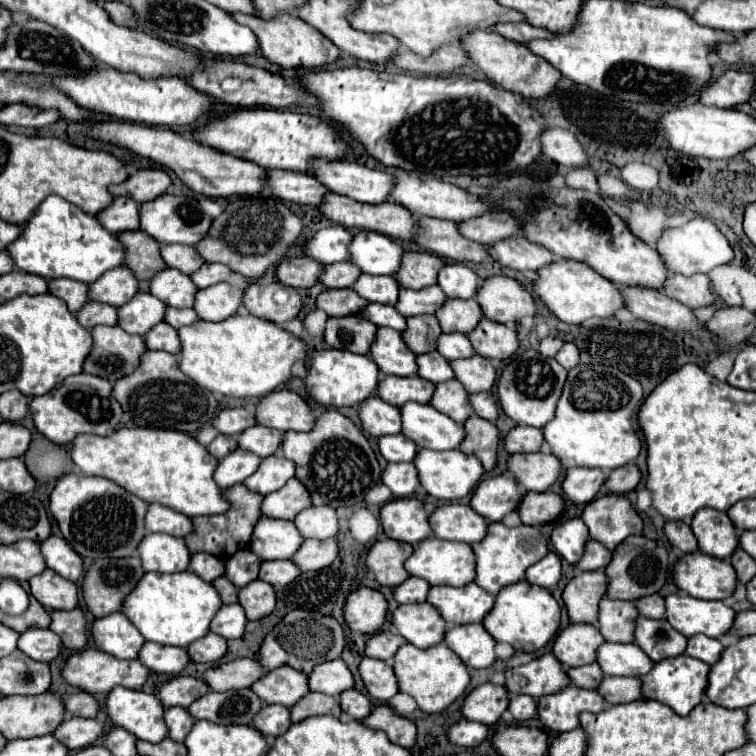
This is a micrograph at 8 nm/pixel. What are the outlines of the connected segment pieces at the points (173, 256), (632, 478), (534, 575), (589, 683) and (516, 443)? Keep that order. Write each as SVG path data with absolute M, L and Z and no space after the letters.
M164 244L160 246L160 256L166 262L166 266L176 268L184 274L196 272L204 262L194 246L184 246L184 244Z
M626 464L622 468L614 468L606 478L606 488L612 494L626 494L636 488L640 482L640 470L636 464Z
M548 552L548 556L544 556L542 560L538 560L526 570L526 580L530 584L536 584L548 590L554 588L560 580L560 558L554 552Z
M588 664L588 666L578 666L578 668L568 668L566 676L570 678L570 682L578 688L588 688L588 690L596 690L596 686L602 680L602 670L600 666Z
M516 426L504 436L504 448L506 452L538 452L544 442L542 430L532 426Z

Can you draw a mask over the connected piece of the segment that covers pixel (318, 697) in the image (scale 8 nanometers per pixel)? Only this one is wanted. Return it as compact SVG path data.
M308 692L304 696L304 700L300 700L298 704L294 704L290 708L290 720L292 722L300 722L304 718L310 716L318 716L318 714L330 714L334 718L340 716L340 702L334 696L328 694L318 694L318 692Z

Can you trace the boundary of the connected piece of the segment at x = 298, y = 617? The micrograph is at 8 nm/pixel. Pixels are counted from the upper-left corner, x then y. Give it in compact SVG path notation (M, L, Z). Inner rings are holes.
M294 610L286 614L264 638L260 646L260 664L268 670L274 670L278 666L290 666L300 672L312 672L316 664L322 664L326 660L334 660L342 654L344 648L344 632L342 626L332 616L322 616L318 612L306 612L306 610Z

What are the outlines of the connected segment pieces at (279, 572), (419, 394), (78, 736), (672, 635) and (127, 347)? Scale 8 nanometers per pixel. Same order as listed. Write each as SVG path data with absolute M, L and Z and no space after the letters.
M274 560L262 562L258 580L264 580L272 586L286 586L300 574L300 568L292 560Z
M382 376L376 388L376 394L386 400L392 406L402 406L404 402L420 402L420 404L428 404L432 394L434 394L434 384L422 380L420 376L408 376L408 378L400 378L400 376Z
M68 718L52 732L52 736L56 736L56 740L66 744L66 748L70 750L80 750L90 746L100 734L102 734L102 724L90 718Z
M638 616L634 626L634 644L640 646L652 662L680 656L686 650L686 636L676 632L668 620Z
M98 326L90 334L92 350L82 364L82 372L114 382L138 368L140 354L146 352L142 336L132 336L120 326Z

